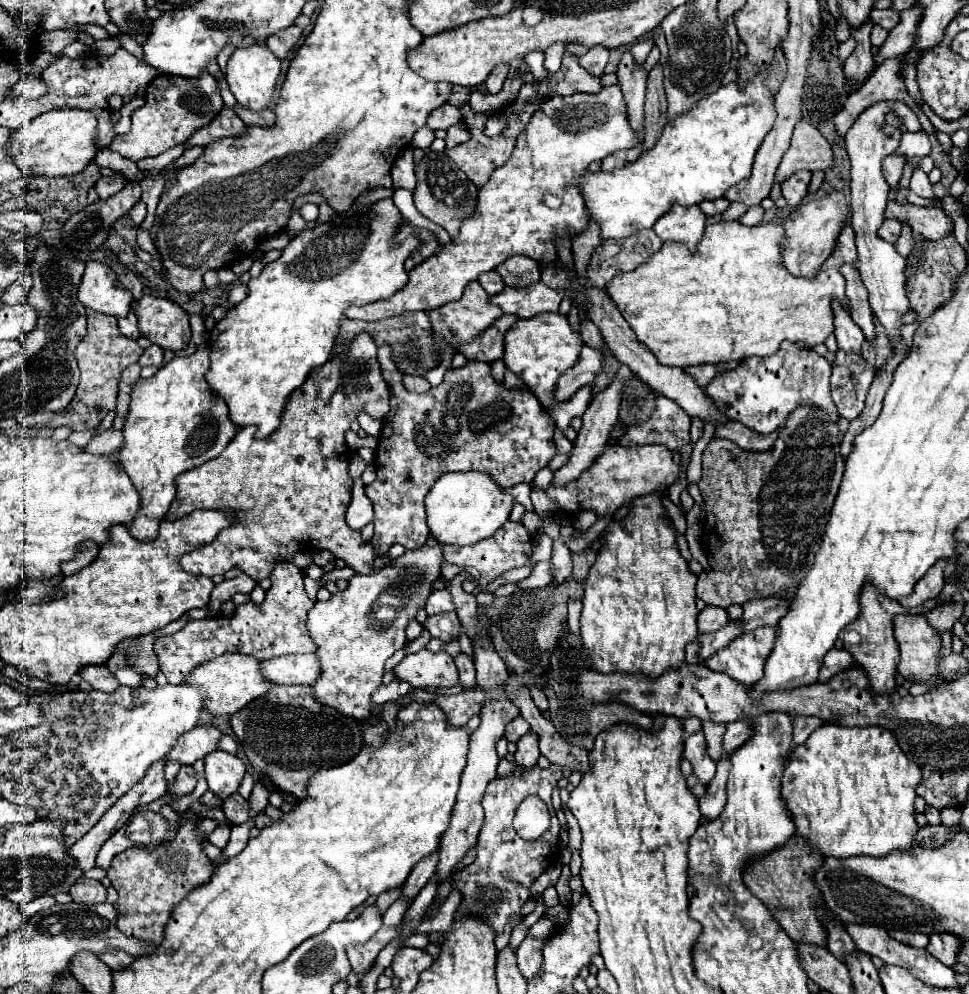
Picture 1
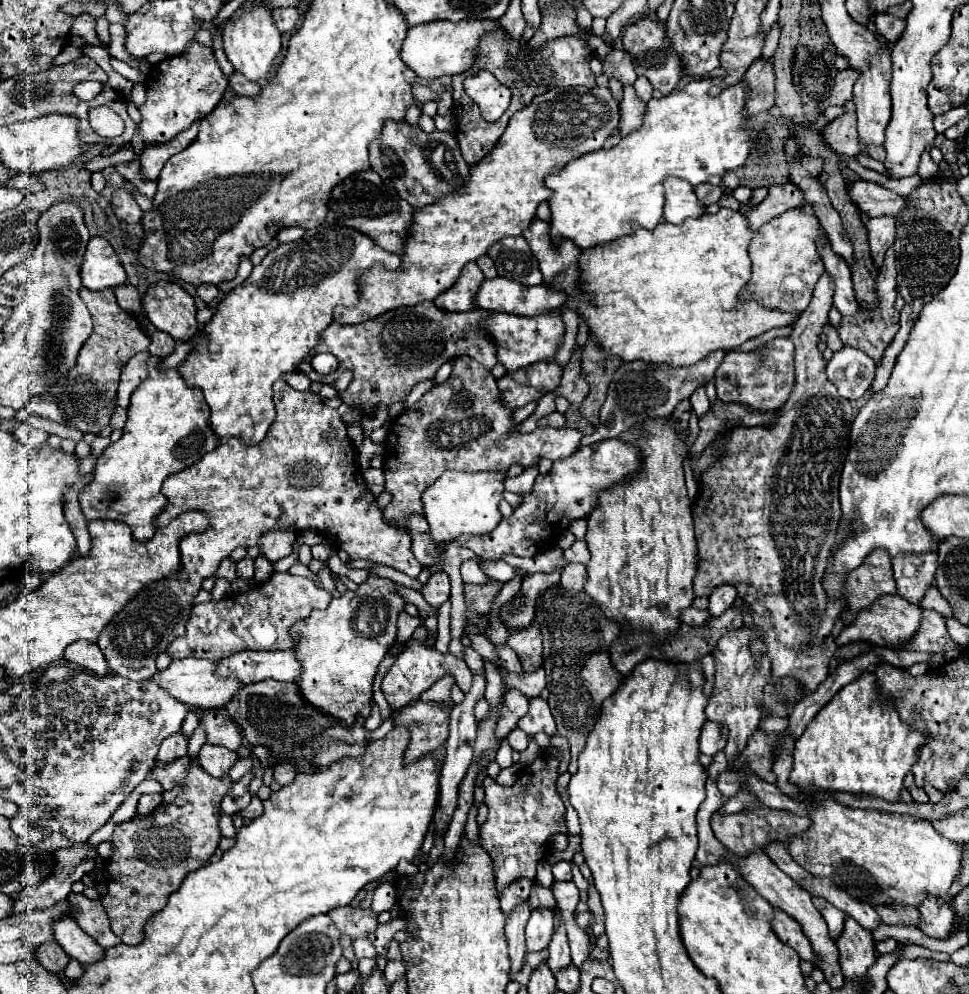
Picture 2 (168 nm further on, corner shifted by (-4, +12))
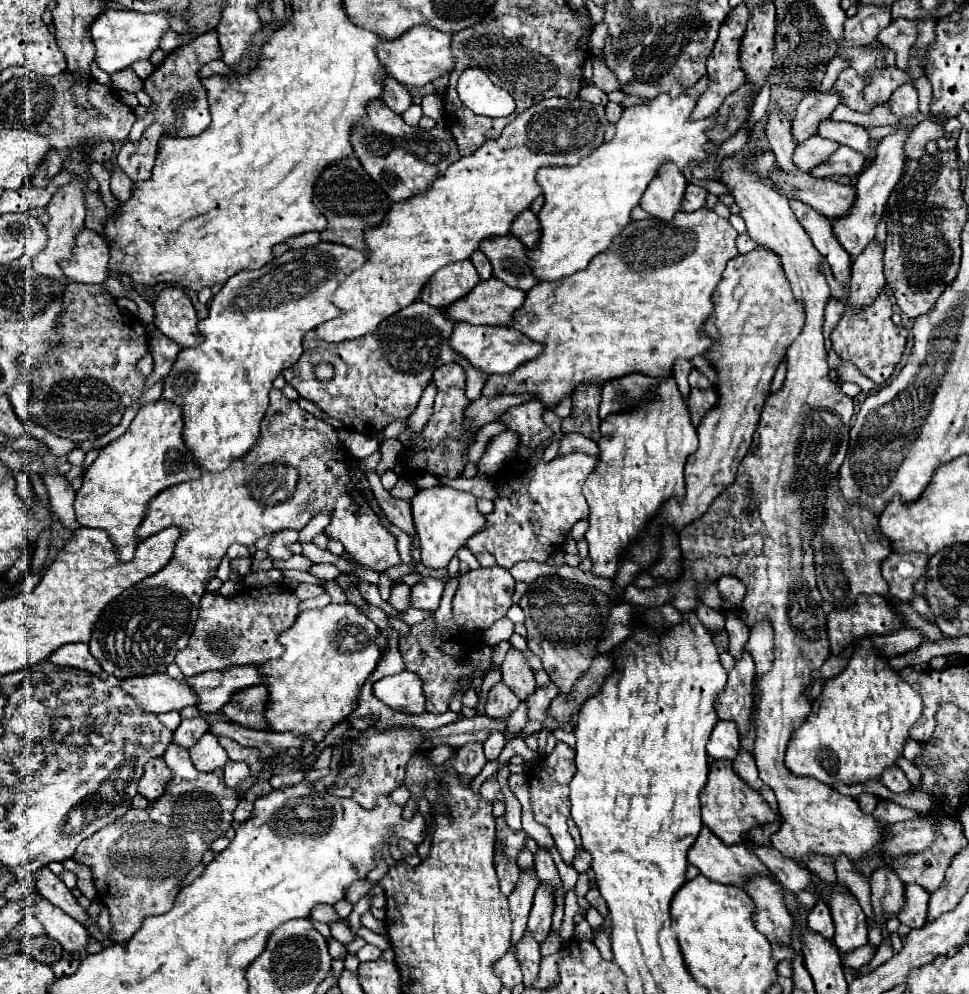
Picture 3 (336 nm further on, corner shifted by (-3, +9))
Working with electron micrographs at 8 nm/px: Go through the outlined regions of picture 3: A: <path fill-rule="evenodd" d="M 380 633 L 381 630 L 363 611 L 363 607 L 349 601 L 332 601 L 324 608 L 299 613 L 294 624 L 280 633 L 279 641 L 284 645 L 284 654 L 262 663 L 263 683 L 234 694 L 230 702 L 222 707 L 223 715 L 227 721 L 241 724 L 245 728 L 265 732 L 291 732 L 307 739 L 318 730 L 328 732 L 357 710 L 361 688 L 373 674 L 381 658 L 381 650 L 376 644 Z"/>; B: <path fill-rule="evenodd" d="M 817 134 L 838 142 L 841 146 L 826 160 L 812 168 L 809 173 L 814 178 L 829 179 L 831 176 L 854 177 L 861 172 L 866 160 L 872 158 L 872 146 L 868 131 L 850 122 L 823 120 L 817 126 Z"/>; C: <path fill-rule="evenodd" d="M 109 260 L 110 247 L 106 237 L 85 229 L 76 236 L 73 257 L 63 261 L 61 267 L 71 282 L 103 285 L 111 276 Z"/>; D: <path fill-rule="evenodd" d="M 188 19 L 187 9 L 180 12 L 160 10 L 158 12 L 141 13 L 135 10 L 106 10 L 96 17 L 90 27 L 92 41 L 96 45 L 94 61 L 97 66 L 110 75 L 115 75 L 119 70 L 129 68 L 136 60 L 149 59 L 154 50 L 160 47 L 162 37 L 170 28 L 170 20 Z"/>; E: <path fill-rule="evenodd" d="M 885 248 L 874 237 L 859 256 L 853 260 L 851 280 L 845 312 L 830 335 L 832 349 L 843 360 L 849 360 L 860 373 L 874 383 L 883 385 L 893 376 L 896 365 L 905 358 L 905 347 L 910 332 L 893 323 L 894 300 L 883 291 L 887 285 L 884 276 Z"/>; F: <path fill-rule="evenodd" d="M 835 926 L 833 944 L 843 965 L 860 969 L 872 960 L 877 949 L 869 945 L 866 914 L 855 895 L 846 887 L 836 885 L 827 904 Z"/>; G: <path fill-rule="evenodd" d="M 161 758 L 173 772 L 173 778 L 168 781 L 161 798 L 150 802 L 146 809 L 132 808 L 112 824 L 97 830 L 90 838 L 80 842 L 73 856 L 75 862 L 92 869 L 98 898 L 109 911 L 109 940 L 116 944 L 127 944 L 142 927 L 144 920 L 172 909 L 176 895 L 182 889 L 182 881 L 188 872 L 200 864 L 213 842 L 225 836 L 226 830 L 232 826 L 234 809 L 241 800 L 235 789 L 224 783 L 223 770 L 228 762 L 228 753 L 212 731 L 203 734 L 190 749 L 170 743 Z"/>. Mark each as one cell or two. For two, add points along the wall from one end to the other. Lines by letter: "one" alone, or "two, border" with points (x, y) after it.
A: two, border (263, 682), (268, 691), (263, 715), (271, 730)
B: two, border (841, 145), (843, 144), (859, 151), (866, 159)
C: one
D: one
E: two, border (883, 291), (868, 305), (863, 307), (857, 308), (846, 305)
F: two, border (868, 945), (861, 945), (846, 953), (839, 953)
G: two, border (189, 749), (188, 753), (191, 762), (200, 771), (207, 772), (216, 769), (222, 771)

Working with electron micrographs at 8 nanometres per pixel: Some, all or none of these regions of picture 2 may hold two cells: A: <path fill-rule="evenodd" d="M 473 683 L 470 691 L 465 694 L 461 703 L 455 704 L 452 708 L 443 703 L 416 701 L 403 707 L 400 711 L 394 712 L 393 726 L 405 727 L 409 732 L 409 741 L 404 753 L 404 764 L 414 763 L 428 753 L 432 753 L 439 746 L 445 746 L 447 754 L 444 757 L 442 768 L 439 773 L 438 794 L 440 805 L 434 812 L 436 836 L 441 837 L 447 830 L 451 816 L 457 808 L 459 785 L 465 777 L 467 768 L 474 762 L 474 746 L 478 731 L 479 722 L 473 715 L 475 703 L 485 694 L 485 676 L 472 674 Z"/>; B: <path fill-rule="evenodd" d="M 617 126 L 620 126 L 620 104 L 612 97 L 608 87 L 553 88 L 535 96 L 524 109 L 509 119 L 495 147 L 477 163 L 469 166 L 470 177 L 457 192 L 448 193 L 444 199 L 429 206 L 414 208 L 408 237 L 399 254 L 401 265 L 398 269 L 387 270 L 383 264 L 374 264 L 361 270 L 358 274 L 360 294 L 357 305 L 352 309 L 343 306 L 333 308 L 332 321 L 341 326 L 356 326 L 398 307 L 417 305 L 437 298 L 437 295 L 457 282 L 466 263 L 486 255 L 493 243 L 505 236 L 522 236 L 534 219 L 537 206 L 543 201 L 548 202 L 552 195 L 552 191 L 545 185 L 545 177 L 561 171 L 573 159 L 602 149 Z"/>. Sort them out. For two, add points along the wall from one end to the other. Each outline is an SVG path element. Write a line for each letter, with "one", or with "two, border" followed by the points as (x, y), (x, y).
A: two, border (450, 708), (448, 734), (444, 745)
B: one

